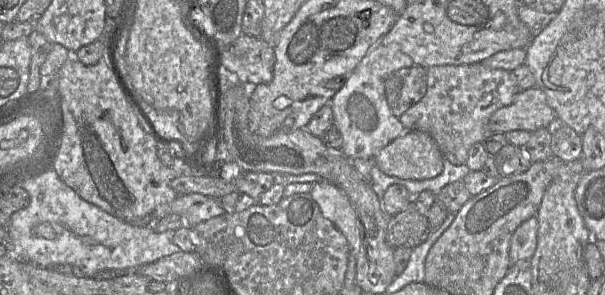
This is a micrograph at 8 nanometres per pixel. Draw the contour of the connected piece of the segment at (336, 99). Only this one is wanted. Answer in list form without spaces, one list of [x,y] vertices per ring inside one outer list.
[[[378,43],[364,56],[329,101],[334,124],[343,138],[341,152],[350,161],[373,160],[382,148],[409,131],[392,113],[386,99],[384,83],[391,73],[413,65],[412,58],[398,47]]]

